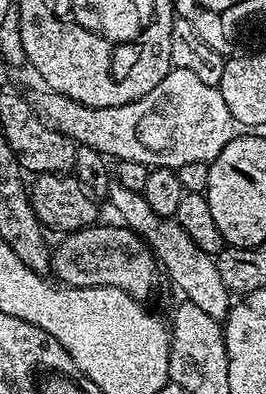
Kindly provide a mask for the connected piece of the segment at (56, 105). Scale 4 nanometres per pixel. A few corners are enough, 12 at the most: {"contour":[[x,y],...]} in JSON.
{"contour":[[172,68],[138,101],[31,98],[105,158],[211,164],[236,135],[219,88]]}

